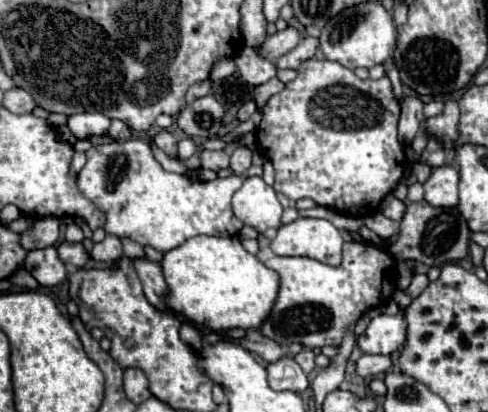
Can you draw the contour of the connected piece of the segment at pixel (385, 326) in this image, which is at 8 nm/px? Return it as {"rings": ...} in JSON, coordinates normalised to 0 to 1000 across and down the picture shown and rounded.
{"rings":[[[814,755],[809,765],[781,760],[756,779],[732,837],[744,857],[801,862],[830,837],[830,818],[834,818],[830,755]]]}

